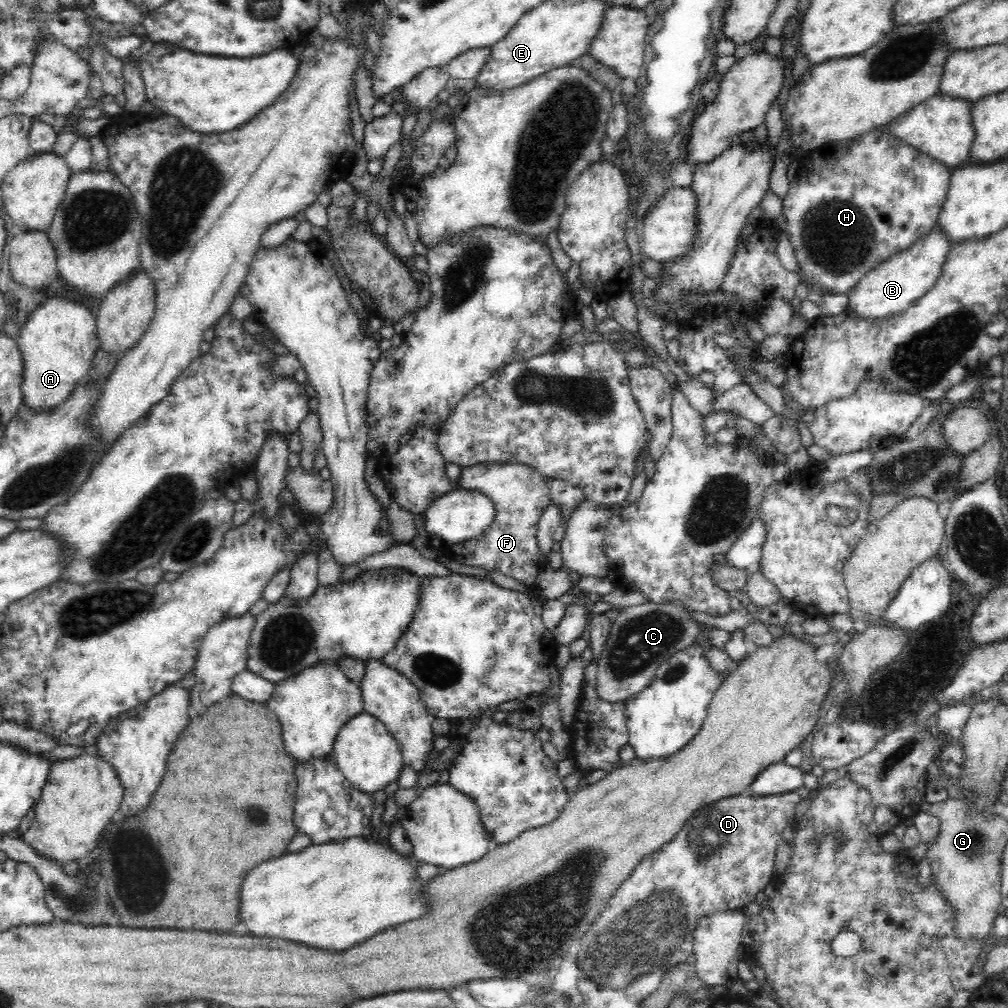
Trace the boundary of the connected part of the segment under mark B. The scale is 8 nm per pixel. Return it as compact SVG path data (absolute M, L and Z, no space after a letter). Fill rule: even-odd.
M938 227L926 235L907 250L893 254L883 264L869 271L862 277L856 286L852 287L850 296L850 308L852 312L858 312L864 318L884 318L896 312L907 310L918 298L929 292L936 284L937 278L944 270L945 260L954 244L942 233Z

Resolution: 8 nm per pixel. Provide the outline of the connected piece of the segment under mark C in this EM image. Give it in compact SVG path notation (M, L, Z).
M645 603L623 608L616 620L611 622L608 640L597 660L595 697L612 704L627 701L648 686L655 670L668 660L670 654L688 648L700 634L700 623L680 607Z

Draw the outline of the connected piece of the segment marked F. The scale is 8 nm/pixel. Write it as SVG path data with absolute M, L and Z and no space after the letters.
M495 462L461 467L457 481L458 488L476 490L491 498L495 516L491 525L478 537L444 549L445 557L464 566L500 570L526 588L533 588L541 570L548 564L547 556L540 552L537 539L539 518L551 502L547 478L520 462Z

